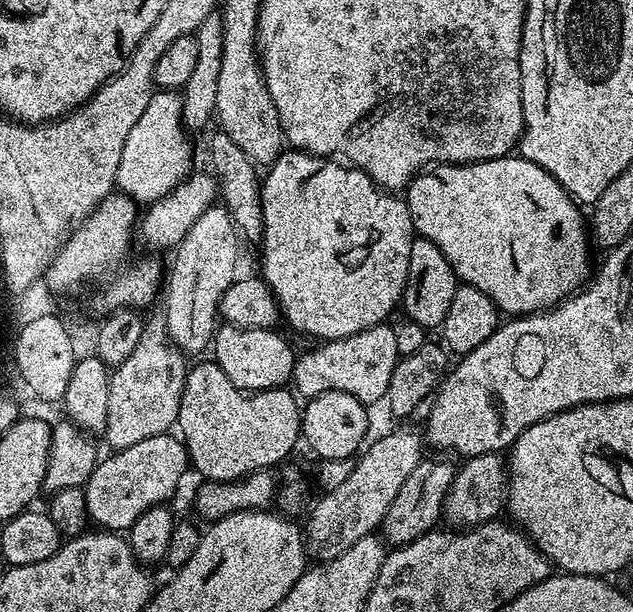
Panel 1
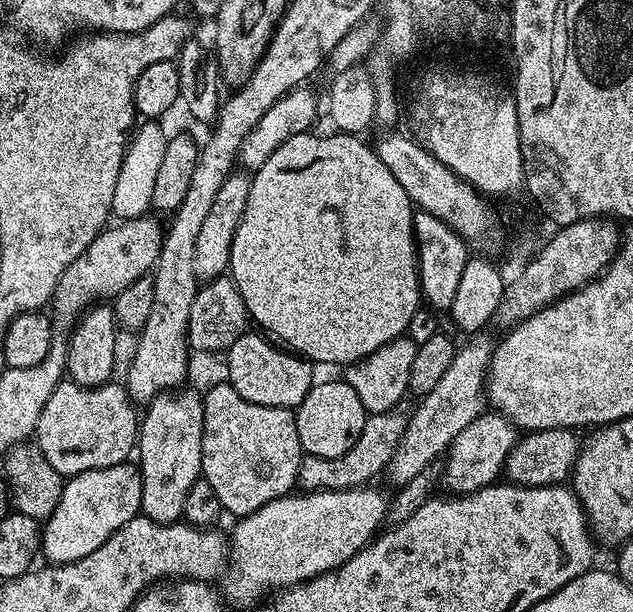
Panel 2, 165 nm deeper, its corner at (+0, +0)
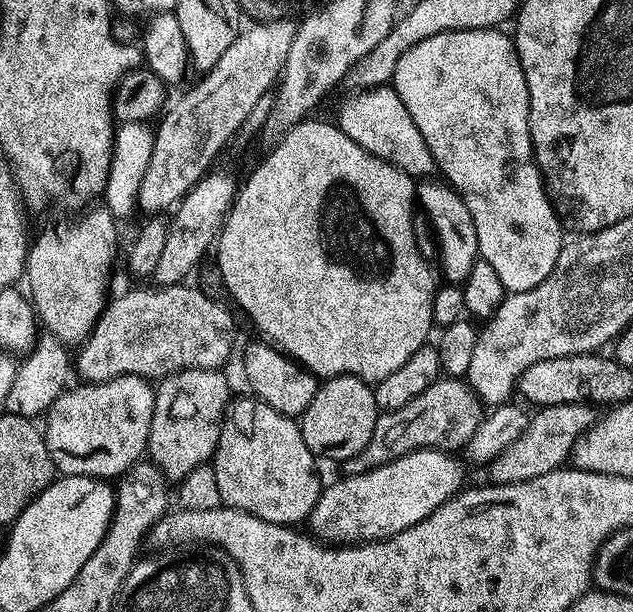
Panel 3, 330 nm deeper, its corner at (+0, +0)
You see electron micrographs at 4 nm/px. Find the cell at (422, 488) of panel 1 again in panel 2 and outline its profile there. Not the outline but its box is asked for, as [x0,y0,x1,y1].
[442,410,518,496]

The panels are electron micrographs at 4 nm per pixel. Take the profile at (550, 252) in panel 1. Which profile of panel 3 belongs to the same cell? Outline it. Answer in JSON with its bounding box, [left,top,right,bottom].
[334,86,438,178]

